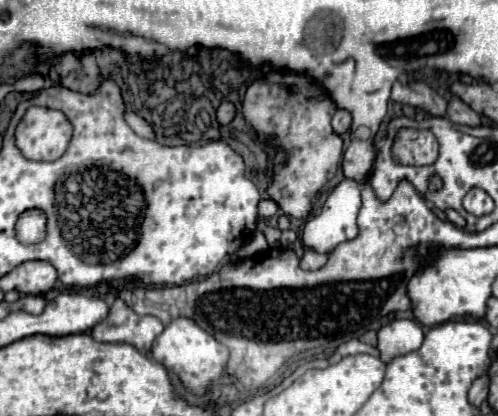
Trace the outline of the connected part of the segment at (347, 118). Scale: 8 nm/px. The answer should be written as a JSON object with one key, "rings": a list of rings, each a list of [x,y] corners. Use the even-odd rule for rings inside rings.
{"rings":[[[338,110],[334,116],[332,116],[332,130],[336,134],[344,134],[348,128],[350,128],[350,122],[352,122],[352,116],[346,112],[346,110]]]}

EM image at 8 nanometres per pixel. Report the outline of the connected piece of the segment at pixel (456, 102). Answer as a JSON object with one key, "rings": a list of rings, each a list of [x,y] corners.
{"rings":[[[452,96],[450,100],[448,100],[448,112],[446,112],[446,116],[448,116],[448,120],[452,120],[454,124],[464,124],[464,126],[480,126],[482,124],[482,120],[480,120],[480,116],[474,112],[474,110],[470,110],[470,106],[466,106],[460,98],[456,98],[456,96]]]}

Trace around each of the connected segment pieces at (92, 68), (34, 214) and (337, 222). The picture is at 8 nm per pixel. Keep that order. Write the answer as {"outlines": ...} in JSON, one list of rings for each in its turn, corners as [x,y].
{"outlines":[[[[66,54],[56,62],[56,70],[64,88],[72,88],[76,92],[96,92],[96,88],[100,88],[102,74],[92,54],[84,54],[80,58]]],[[[38,208],[24,210],[16,222],[16,238],[22,244],[38,244],[40,240],[44,240],[46,226],[48,226],[46,212],[40,212]]],[[[342,180],[326,198],[322,212],[318,216],[314,216],[312,220],[306,222],[304,226],[304,246],[316,250],[318,254],[332,254],[336,250],[338,244],[354,240],[358,236],[358,224],[356,224],[356,216],[360,210],[360,186],[354,180]]]]}

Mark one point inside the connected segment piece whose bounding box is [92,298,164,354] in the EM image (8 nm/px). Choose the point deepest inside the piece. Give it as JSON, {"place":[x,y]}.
{"place":[121,325]}

